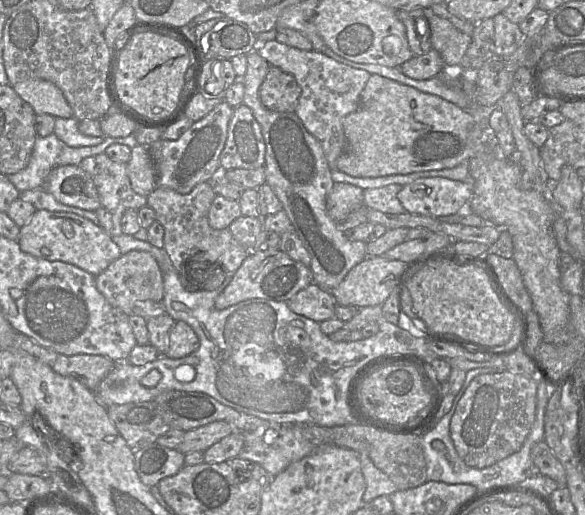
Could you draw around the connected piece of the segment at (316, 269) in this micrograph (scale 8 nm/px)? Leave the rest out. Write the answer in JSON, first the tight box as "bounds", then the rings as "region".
{"bounds":[242,49,367,291],"region":[[[256,49],[250,51],[246,57],[247,70],[242,78],[243,104],[250,108],[261,127],[265,143],[266,183],[281,202],[282,210],[286,212],[295,232],[310,255],[312,282],[324,290],[331,291],[344,280],[354,266],[367,257],[366,242],[349,240],[328,215],[326,202],[334,182],[320,143],[308,132],[295,111],[273,111],[261,103],[259,88],[270,65]]]}

